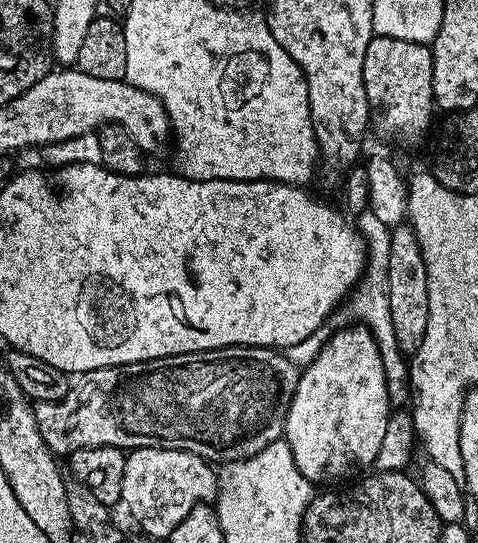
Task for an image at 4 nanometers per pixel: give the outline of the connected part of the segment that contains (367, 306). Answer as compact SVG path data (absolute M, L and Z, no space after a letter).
M365 210L355 217L354 227L364 239L364 255L366 263L364 273L360 275L355 288L344 297L340 307L335 308L331 314L330 322L318 326L310 338L302 338L294 346L286 349L286 355L294 366L301 370L307 368L314 358L322 350L324 343L338 330L347 329L349 326L363 326L371 332L376 339L376 345L382 358L382 366L386 374L386 386L388 387L388 399L393 405L400 404L409 399L410 385L408 383L408 373L410 364L405 353L400 351L398 342L394 338L394 322L390 322L390 302L388 301L388 283L386 282L386 269L390 264L390 234L392 228L383 223L377 215Z

